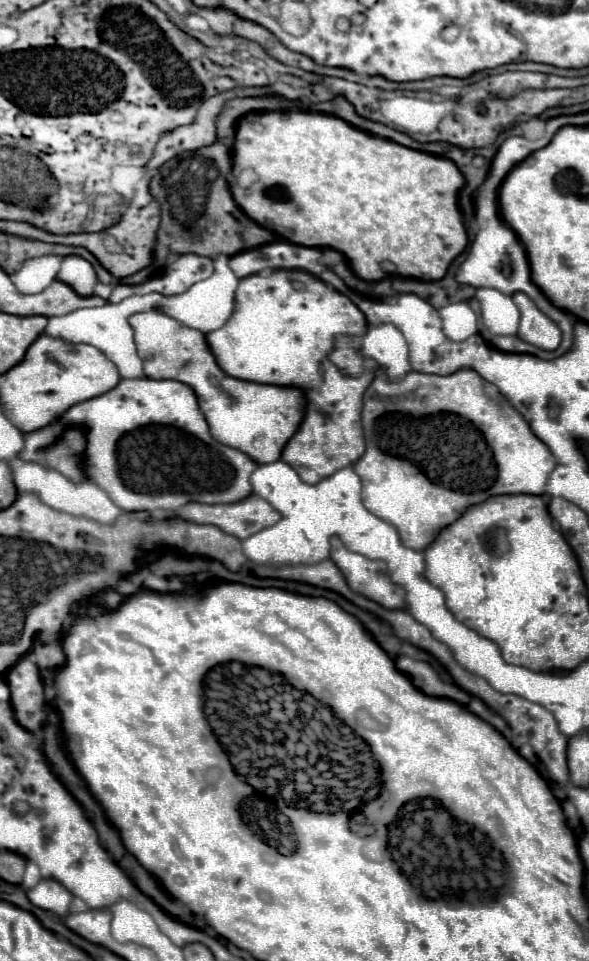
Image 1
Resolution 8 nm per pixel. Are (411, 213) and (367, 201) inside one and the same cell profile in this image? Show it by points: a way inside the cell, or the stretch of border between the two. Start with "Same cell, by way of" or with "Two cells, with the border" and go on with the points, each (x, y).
Same cell, by way of (390, 208)

